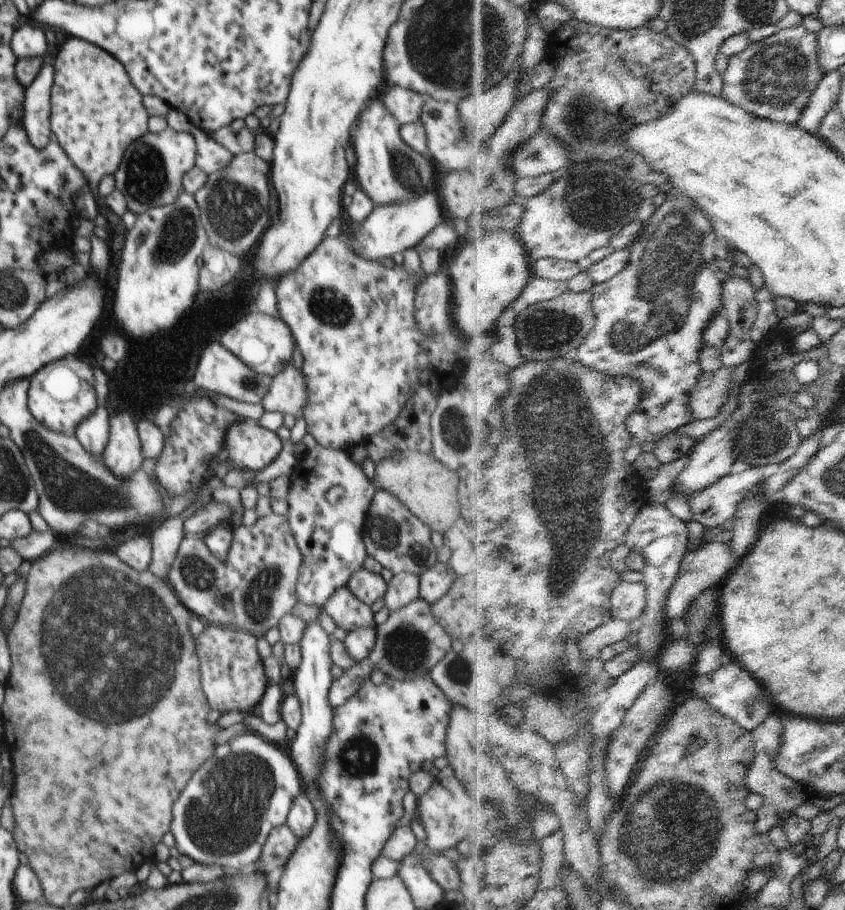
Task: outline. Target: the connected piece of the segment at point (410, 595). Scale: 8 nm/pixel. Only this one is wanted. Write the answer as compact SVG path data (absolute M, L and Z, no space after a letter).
M401 572L387 583L384 604L390 611L400 610L420 598L420 578L416 574Z

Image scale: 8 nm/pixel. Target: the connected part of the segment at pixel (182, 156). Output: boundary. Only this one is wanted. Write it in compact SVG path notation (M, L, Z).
M170 127L158 133L148 131L144 136L140 136L140 140L136 140L136 144L130 144L126 148L124 160L120 162L120 168L118 168L116 174L113 174L116 183L115 188L124 195L127 210L137 216L145 216L145 212L148 212L150 208L174 204L176 198L185 193L184 174L188 174L194 167L196 167L196 142L193 132L178 132Z

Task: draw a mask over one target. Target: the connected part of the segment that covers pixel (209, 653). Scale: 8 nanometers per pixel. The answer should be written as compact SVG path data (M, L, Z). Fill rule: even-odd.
M207 624L204 632L195 638L196 652L200 661L200 676L202 690L209 702L211 710L218 710L223 715L225 712L238 711L248 715L254 712L256 705L268 688L268 679L264 672L263 659L258 652L258 637L254 633L236 627Z

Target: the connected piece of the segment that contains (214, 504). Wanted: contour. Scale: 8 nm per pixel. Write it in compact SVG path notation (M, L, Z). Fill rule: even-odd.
M212 500L208 504L204 504L202 508L198 508L194 515L184 522L184 537L204 534L212 526L230 522L232 516L234 515L231 514L228 506L224 506L219 501Z

